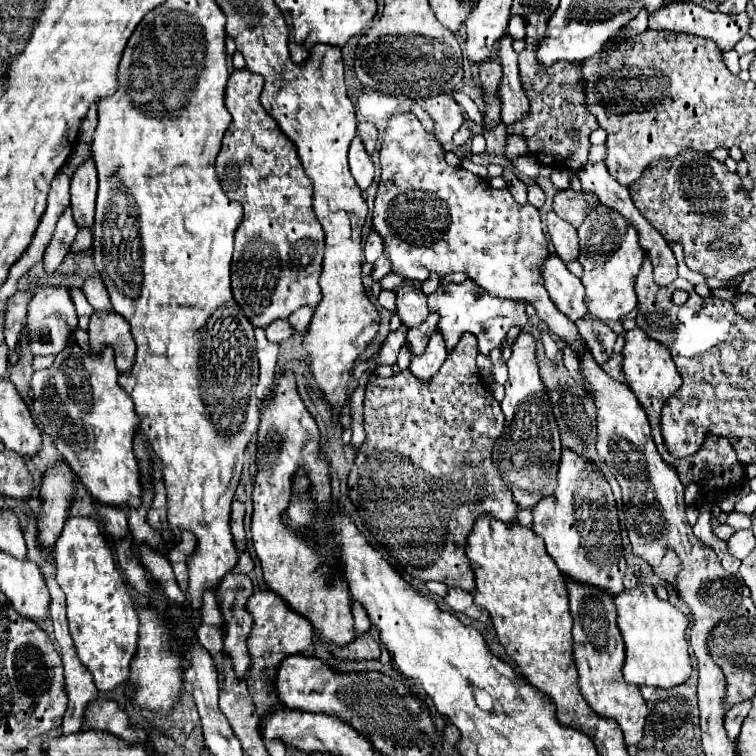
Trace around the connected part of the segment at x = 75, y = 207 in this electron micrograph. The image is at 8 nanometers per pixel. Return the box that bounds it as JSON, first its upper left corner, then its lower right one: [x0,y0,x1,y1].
[71,160,97,228]

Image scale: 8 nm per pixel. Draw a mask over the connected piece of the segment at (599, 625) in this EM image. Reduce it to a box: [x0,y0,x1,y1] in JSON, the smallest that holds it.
[567,580,647,746]

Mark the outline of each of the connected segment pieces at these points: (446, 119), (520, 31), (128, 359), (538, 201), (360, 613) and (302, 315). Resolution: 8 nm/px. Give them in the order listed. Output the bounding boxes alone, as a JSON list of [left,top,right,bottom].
[[423,94,463,144],[507,16,525,40],[89,310,135,372],[529,186,545,208],[353,602,371,636],[287,308,313,334]]

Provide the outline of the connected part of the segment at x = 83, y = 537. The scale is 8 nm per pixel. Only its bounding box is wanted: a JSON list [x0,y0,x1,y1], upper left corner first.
[55,518,139,692]

